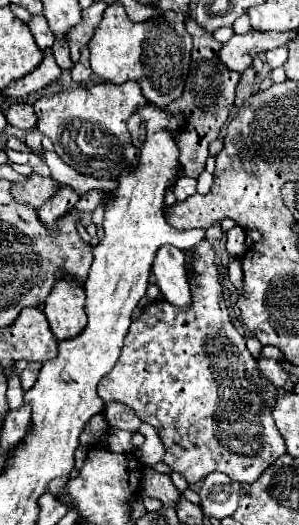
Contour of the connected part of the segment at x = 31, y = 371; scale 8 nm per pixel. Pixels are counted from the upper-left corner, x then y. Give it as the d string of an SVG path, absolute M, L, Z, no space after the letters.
M31 361L31 363L27 363L27 367L21 371L21 385L23 385L23 389L25 389L25 391L27 391L27 389L31 389L31 387L33 387L33 383L37 381L39 369L41 369L41 365L39 365L37 361Z

